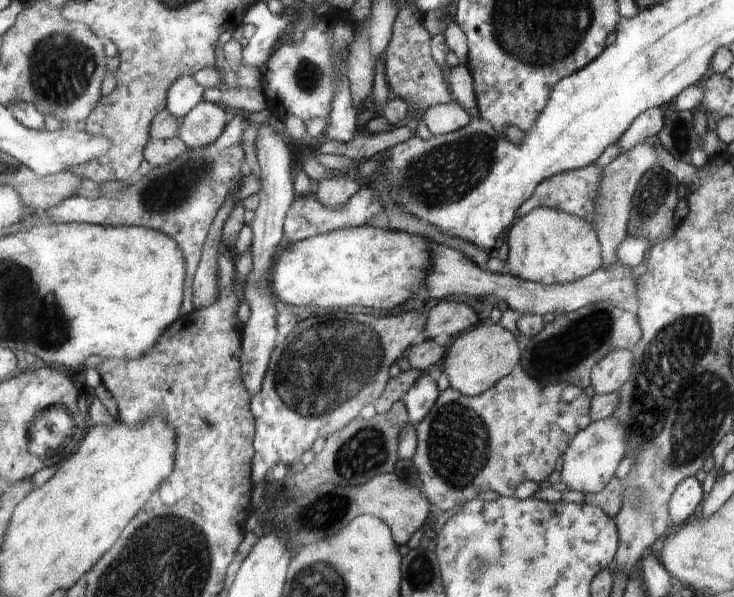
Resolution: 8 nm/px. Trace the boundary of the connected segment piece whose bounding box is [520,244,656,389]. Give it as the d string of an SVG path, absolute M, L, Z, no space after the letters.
M656 244L651 245L646 250L646 258L632 268L630 276L634 280L632 288L624 294L622 298L610 300L598 300L574 310L555 316L551 323L545 323L543 329L535 336L526 339L523 361L521 368L534 378L542 388L558 382L569 382L572 386L586 388L591 384L590 374L596 362L604 356L618 349L632 350L634 344L638 344L642 332L640 332L640 320L638 320L638 310L640 310L640 288L638 288L638 278L648 270L650 262L650 252Z

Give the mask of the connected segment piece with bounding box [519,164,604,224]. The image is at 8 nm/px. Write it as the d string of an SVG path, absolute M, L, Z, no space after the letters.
M590 165L583 169L571 170L570 172L563 172L555 174L546 181L542 181L534 194L527 201L524 201L519 208L519 216L524 216L534 210L536 207L554 208L554 210L561 210L568 214L579 216L594 224L594 198L598 196L598 184L602 178L602 170L604 166Z

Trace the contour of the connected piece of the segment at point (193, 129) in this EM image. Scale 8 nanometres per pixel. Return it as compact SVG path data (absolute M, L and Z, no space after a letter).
M201 102L181 126L181 137L192 148L208 148L226 132L231 121L229 109L220 103Z

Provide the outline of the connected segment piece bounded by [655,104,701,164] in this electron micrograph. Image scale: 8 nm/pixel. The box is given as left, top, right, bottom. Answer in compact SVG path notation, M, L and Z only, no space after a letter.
M672 104L665 107L664 126L657 134L655 141L668 154L688 164L691 162L692 152L701 146L701 140L694 130L693 112L679 111Z

